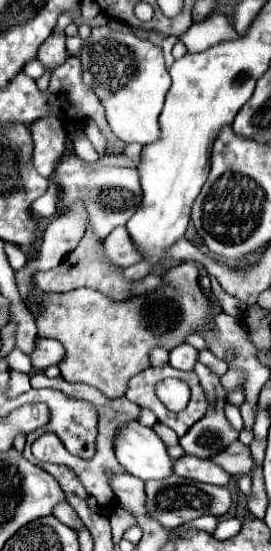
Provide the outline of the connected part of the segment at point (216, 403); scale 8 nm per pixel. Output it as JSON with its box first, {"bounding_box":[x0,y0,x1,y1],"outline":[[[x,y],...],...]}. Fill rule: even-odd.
{"bounding_box":[180,364,238,458],"outline":[[[196,364],[194,372],[200,376],[200,384],[204,388],[204,394],[208,398],[208,412],[204,414],[204,418],[194,424],[188,434],[184,434],[180,438],[180,446],[186,450],[186,454],[190,456],[198,456],[198,458],[212,458],[216,454],[220,454],[226,446],[230,446],[232,442],[238,440],[238,432],[230,426],[230,422],[226,420],[226,414],[224,414],[224,406],[226,406],[226,388],[220,384],[220,378],[216,374],[212,374],[206,366],[202,364]]]}

